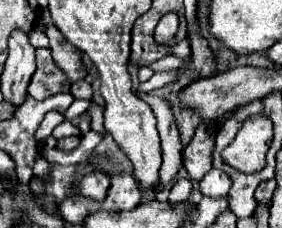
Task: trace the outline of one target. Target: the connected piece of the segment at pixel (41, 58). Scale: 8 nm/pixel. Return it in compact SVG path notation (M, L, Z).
M36 49L36 63L38 63L38 69L28 87L28 93L36 101L44 101L46 97L52 97L58 93L68 93L70 79L62 69L56 67L50 55L50 49Z

